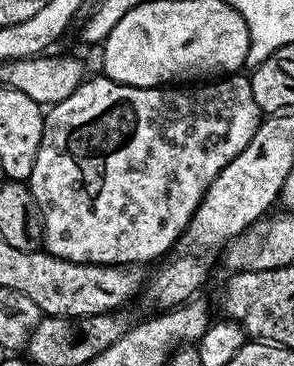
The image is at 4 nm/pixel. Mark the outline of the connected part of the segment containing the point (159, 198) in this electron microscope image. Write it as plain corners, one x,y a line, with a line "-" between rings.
106,76
89,77
81,82
80,87
66,100
55,103
44,115
44,131
38,144
38,156
34,160
34,168
27,178
32,189
34,200
42,212
44,221
43,249
56,258
81,262
82,264
98,264
99,266
134,266
137,264
155,263
163,259
175,247
189,220
194,216
198,204
210,184
250,144
250,136
260,126
262,115
258,104
254,104
254,92
251,81
244,76
224,76
219,80
208,80
203,84
184,84
179,88
161,88
159,86
127,86
118,84

